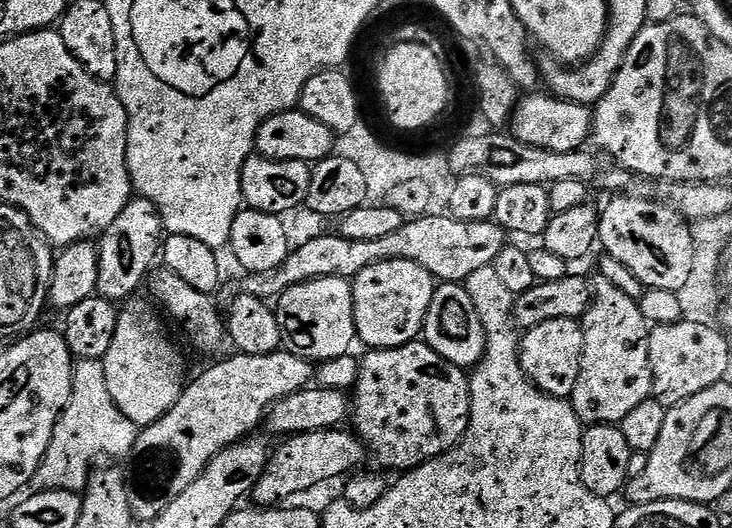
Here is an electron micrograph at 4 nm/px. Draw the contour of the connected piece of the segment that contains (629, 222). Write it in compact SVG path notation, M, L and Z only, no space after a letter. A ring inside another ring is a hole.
M620 194L612 200L608 205L605 206L604 212L599 213L598 219L600 221L600 238L598 241L599 247L603 249L605 253L614 258L618 258L618 262L622 262L622 266L626 266L634 273L641 282L644 283L645 289L657 288L658 290L670 290L671 292L680 293L682 288L686 286L686 282L690 279L690 270L693 269L694 263L694 240L691 238L692 224L689 223L687 219L684 218L682 213L674 209L668 203L665 203L663 199L660 198L639 198L640 200L635 200L635 195L632 194Z

